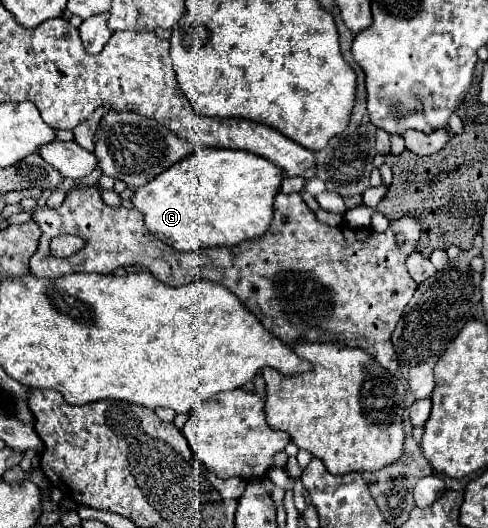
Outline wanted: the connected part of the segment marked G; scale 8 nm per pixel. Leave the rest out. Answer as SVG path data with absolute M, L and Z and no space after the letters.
M197 148L185 160L161 172L155 180L137 188L131 202L145 216L145 226L167 246L179 252L195 252L201 248L235 246L243 240L263 236L273 222L273 202L281 190L281 168L269 164L263 156L241 150Z

